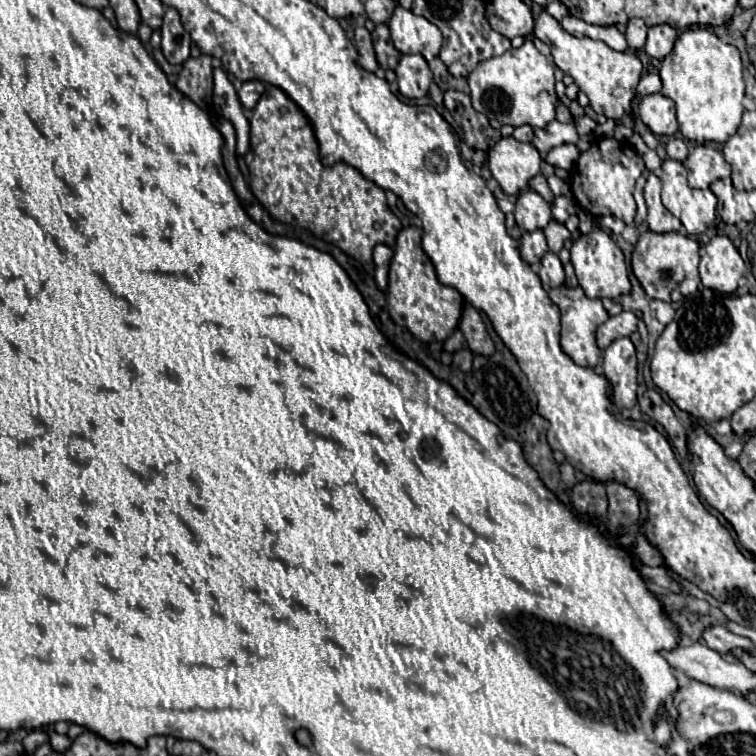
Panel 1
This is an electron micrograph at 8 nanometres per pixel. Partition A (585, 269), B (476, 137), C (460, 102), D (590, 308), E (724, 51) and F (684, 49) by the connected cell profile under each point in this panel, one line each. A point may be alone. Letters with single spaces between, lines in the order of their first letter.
A
B C
D
E F

